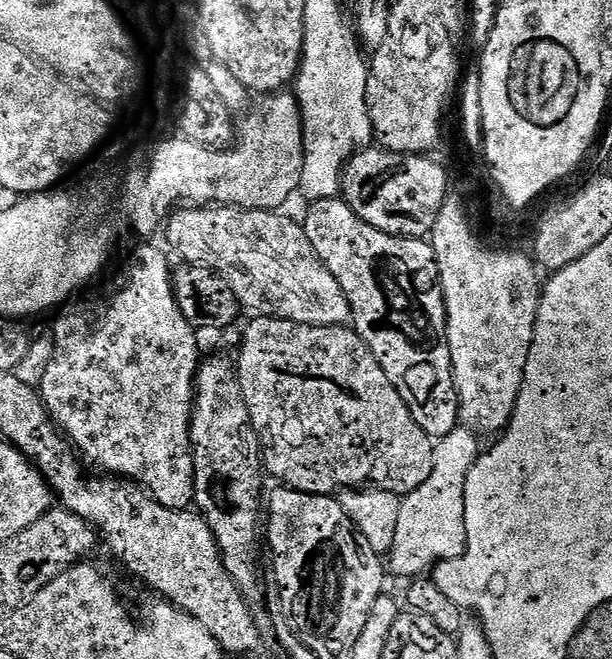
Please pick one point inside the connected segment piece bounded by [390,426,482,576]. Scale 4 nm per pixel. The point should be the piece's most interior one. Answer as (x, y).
(431, 520)

